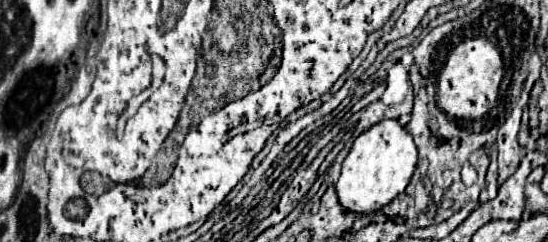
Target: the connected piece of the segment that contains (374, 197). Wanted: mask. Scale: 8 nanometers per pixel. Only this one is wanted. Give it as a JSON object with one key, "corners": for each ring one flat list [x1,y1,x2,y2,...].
{"corners":[[382,120,374,124,370,130,366,130,354,140,348,156,342,162,342,172,336,182,340,206,356,214,378,212,380,208,390,204,400,192,404,192,404,188,410,184,416,160,416,144,398,120]]}

